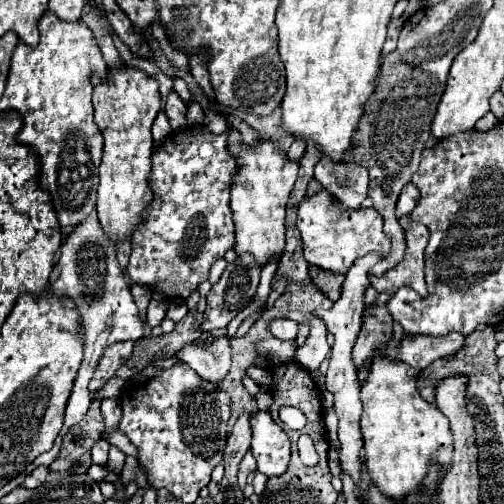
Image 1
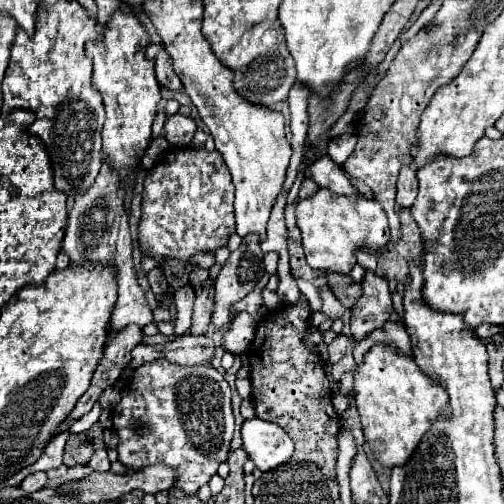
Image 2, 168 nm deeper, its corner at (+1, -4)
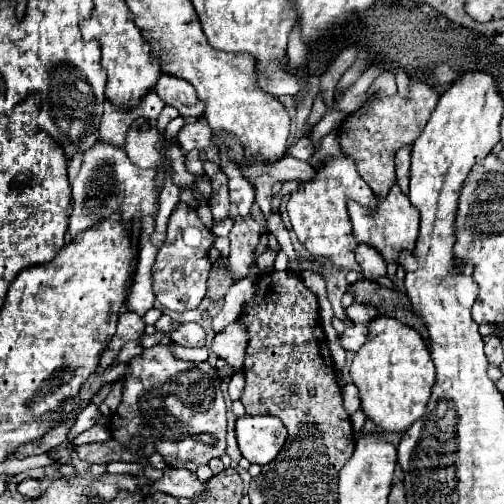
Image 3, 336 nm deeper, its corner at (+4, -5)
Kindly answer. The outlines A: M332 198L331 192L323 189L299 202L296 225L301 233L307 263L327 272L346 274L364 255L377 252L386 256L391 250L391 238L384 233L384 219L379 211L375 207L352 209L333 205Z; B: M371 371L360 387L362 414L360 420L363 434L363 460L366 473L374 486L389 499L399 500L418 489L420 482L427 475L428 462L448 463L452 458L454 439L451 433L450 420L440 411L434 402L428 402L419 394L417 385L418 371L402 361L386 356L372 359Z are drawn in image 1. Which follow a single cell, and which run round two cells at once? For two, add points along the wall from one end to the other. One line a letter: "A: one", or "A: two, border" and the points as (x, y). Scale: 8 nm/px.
A: one
B: one

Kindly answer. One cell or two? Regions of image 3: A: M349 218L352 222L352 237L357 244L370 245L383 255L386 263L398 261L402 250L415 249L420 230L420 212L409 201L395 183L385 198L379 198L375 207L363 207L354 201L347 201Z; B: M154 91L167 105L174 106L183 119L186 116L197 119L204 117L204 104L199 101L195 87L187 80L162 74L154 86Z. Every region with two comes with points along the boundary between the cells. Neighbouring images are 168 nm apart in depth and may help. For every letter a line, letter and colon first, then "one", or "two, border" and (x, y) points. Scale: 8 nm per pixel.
A: one
B: one

